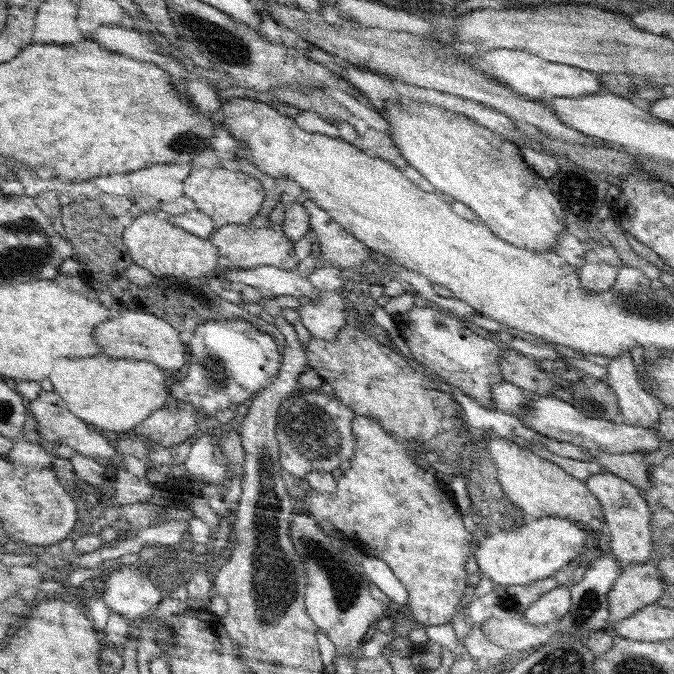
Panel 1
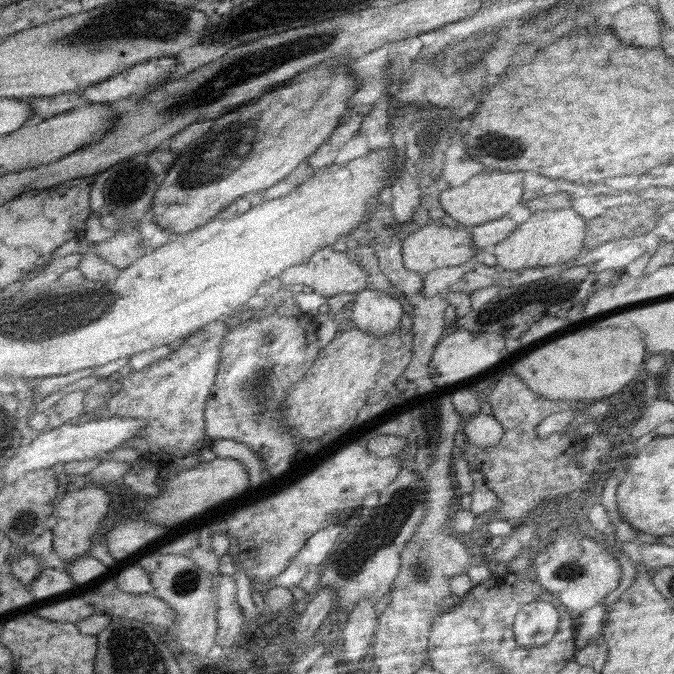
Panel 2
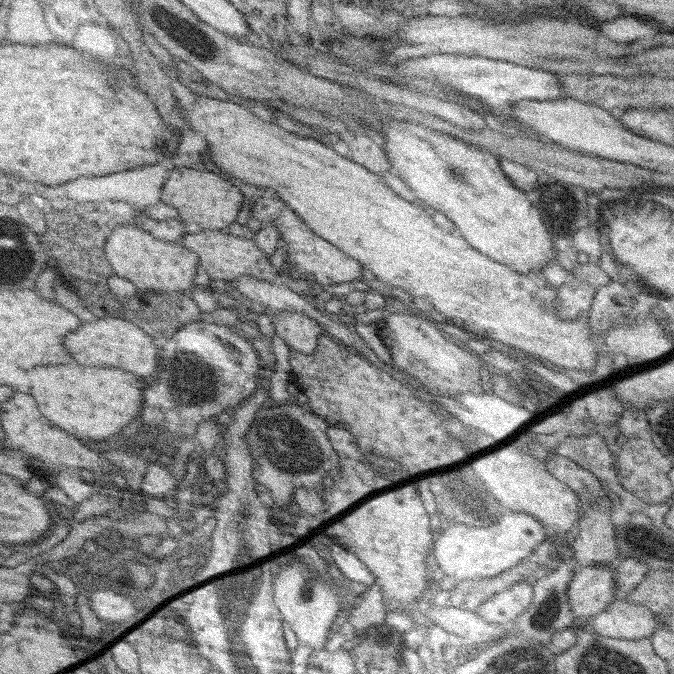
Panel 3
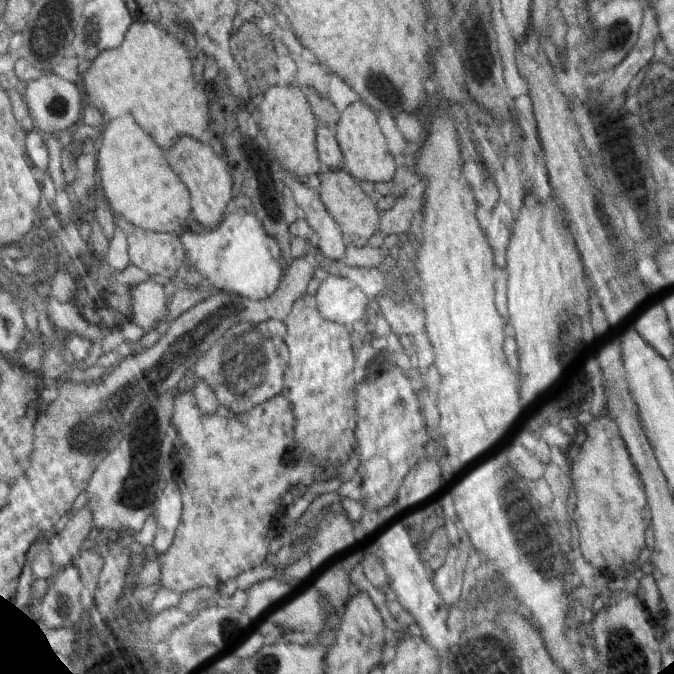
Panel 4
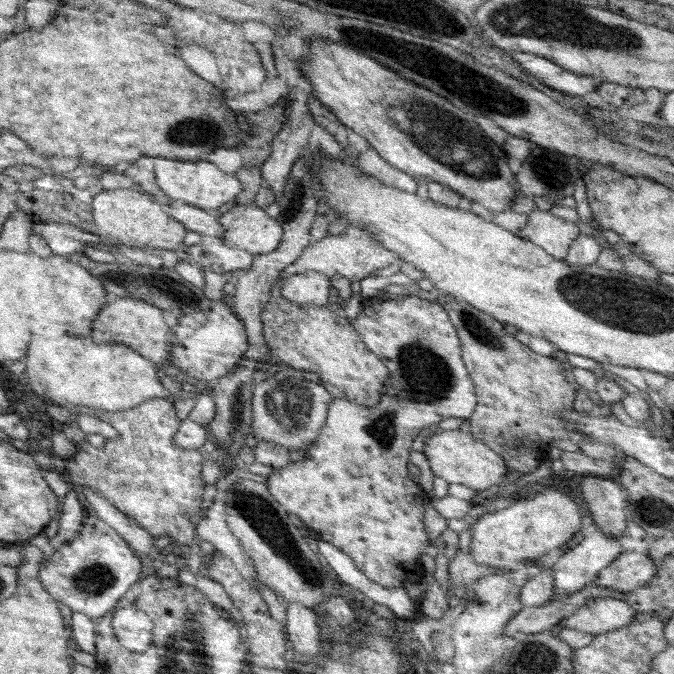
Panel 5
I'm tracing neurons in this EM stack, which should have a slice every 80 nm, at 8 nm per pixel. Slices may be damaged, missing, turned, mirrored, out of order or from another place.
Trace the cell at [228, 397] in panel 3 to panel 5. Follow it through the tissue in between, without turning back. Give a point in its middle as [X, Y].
[210, 345]

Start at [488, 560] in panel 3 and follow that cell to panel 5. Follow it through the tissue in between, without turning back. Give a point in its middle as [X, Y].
[533, 527]

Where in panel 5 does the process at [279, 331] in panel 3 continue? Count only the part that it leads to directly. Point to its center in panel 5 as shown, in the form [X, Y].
[310, 288]

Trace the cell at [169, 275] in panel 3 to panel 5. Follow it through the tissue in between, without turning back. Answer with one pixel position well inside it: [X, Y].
[129, 217]

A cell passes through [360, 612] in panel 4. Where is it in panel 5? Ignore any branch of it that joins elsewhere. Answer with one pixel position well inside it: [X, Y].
[606, 501]

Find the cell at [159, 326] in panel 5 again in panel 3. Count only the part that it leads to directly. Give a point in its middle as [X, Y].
[110, 342]

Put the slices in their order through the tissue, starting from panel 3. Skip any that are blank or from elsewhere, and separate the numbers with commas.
3, 1, 4, 2, 5

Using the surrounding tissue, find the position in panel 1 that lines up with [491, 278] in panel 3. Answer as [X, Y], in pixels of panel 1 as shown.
[513, 270]

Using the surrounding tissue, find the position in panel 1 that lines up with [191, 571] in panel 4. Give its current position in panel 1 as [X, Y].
[438, 593]

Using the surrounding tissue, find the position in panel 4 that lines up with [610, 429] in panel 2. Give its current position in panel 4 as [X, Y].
[78, 197]

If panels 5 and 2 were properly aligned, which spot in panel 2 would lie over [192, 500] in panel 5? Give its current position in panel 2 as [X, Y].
[475, 487]

